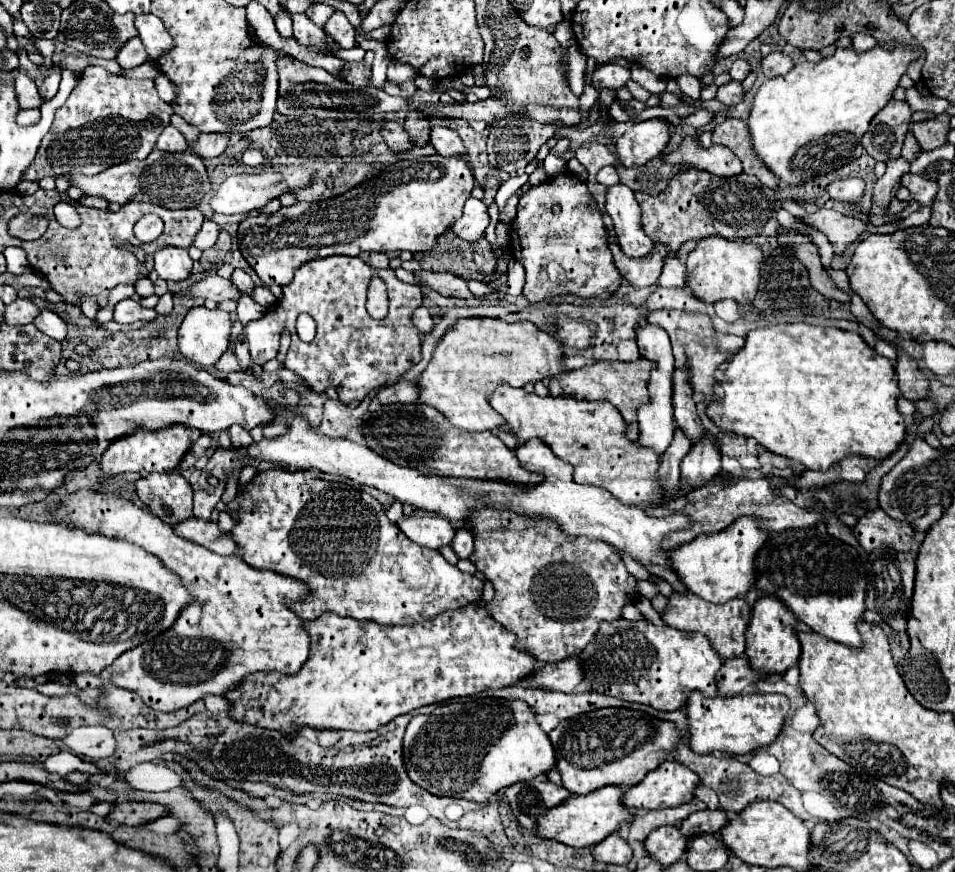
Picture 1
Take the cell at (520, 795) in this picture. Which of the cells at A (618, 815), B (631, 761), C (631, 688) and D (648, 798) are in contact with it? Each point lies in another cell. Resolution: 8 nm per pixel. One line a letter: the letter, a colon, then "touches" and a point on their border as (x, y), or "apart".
A: touches (553, 806)
B: touches (566, 789)
C: apart
D: apart

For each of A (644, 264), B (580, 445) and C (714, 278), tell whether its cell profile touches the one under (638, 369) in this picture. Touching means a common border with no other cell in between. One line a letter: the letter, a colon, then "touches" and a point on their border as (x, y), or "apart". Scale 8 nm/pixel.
A: apart
B: touches (600, 400)
C: apart

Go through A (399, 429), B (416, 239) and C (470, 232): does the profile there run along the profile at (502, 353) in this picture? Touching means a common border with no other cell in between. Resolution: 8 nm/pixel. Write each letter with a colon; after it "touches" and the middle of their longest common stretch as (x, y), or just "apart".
A: touches (450, 421)
B: apart
C: apart

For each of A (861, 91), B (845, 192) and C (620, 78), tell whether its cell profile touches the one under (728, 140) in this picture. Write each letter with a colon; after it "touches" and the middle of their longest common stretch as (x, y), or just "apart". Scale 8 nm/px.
A: touches (755, 153)
B: apart
C: apart

